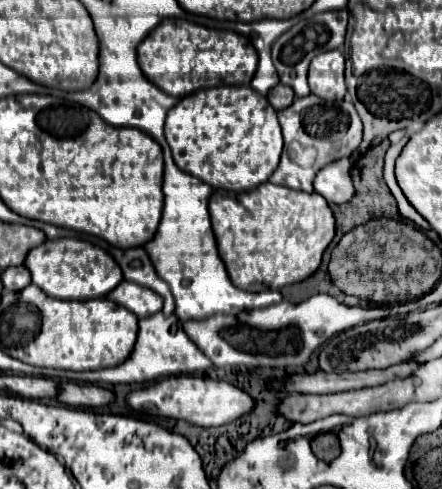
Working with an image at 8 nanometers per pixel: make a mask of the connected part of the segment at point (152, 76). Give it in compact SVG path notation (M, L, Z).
M168 17L138 45L138 65L158 89L172 97L184 97L214 85L248 85L256 71L258 55L254 45L240 33L206 29L180 17Z

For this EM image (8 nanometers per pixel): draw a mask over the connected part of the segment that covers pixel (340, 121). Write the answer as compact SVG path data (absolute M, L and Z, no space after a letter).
M316 95L294 99L294 103L278 111L278 121L284 135L284 151L278 169L272 173L270 181L288 189L314 191L314 175L328 163L348 157L356 151L362 141L362 121L350 101L324 101Z

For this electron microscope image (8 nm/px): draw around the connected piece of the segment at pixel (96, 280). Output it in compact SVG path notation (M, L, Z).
M72 237L48 239L42 245L34 247L26 257L26 267L30 269L32 283L38 285L44 293L58 299L70 301L88 301L90 297L106 297L112 289L122 283L122 269L110 253L104 249Z

